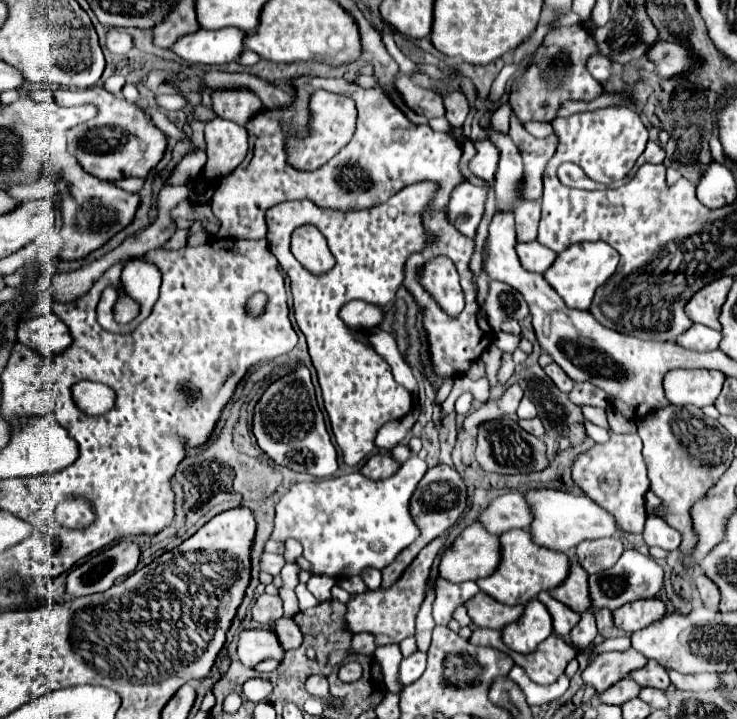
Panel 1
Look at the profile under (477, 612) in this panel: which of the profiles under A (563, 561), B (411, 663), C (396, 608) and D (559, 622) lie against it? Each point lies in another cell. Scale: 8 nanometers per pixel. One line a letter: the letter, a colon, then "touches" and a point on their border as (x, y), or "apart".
A: touches (498, 600)
B: apart
C: apart
D: apart

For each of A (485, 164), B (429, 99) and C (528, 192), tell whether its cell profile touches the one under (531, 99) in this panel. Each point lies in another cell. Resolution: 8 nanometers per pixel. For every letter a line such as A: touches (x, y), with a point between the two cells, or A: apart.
A: apart
B: apart
C: touches (517, 118)

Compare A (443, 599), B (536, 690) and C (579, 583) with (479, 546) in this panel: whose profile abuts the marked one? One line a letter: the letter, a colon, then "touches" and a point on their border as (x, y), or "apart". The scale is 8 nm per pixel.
A: touches (457, 582)
B: apart
C: apart

